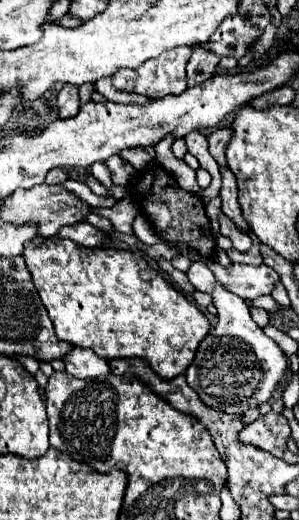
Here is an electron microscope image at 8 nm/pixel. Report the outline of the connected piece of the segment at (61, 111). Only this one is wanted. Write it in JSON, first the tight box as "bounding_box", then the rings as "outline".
{"bounding_box":[58,85,80,119],"outline":[[[64,85],[64,89],[58,93],[58,117],[70,119],[72,115],[78,115],[80,101],[78,101],[78,87]]]}

